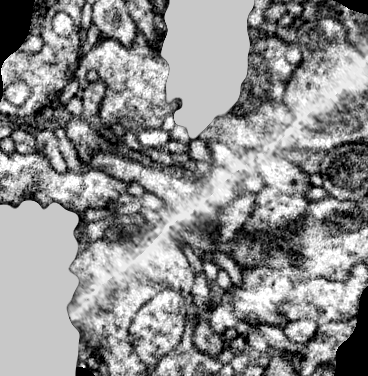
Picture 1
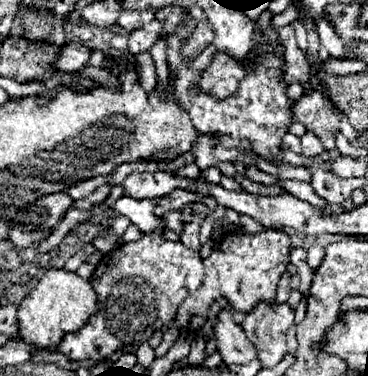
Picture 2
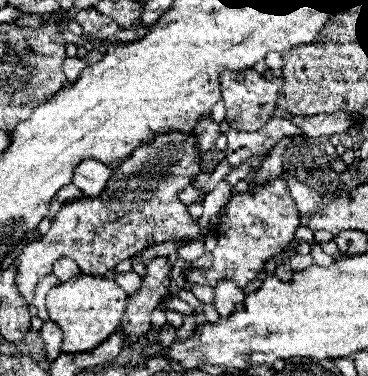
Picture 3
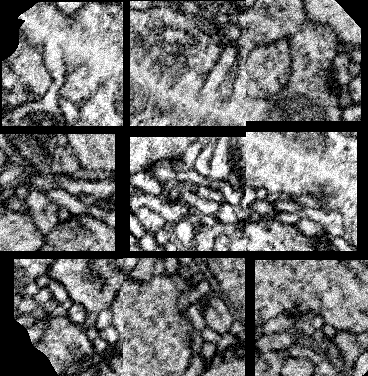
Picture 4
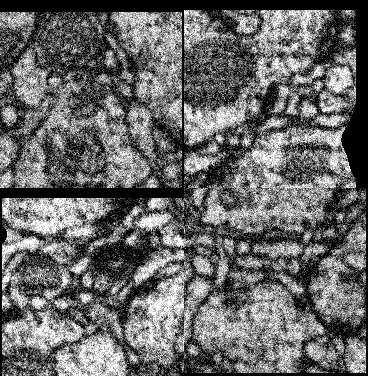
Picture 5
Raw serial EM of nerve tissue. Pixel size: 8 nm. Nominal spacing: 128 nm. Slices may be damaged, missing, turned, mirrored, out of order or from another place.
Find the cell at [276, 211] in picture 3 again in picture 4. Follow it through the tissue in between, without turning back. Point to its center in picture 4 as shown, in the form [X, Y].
[149, 341]

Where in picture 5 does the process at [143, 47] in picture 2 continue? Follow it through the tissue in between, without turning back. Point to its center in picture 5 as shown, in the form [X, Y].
[79, 167]

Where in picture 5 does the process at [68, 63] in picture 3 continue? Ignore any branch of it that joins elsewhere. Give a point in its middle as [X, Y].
[9, 115]

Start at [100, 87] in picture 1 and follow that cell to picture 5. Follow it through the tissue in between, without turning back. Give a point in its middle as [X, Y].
[288, 249]

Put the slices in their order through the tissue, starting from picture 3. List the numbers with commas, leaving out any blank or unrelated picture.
3, 2, 1, 4, 5

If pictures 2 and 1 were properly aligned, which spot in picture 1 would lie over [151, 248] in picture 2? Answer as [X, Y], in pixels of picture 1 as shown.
[221, 140]

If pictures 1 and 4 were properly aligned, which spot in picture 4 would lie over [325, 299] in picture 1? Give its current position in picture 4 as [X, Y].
[111, 19]

